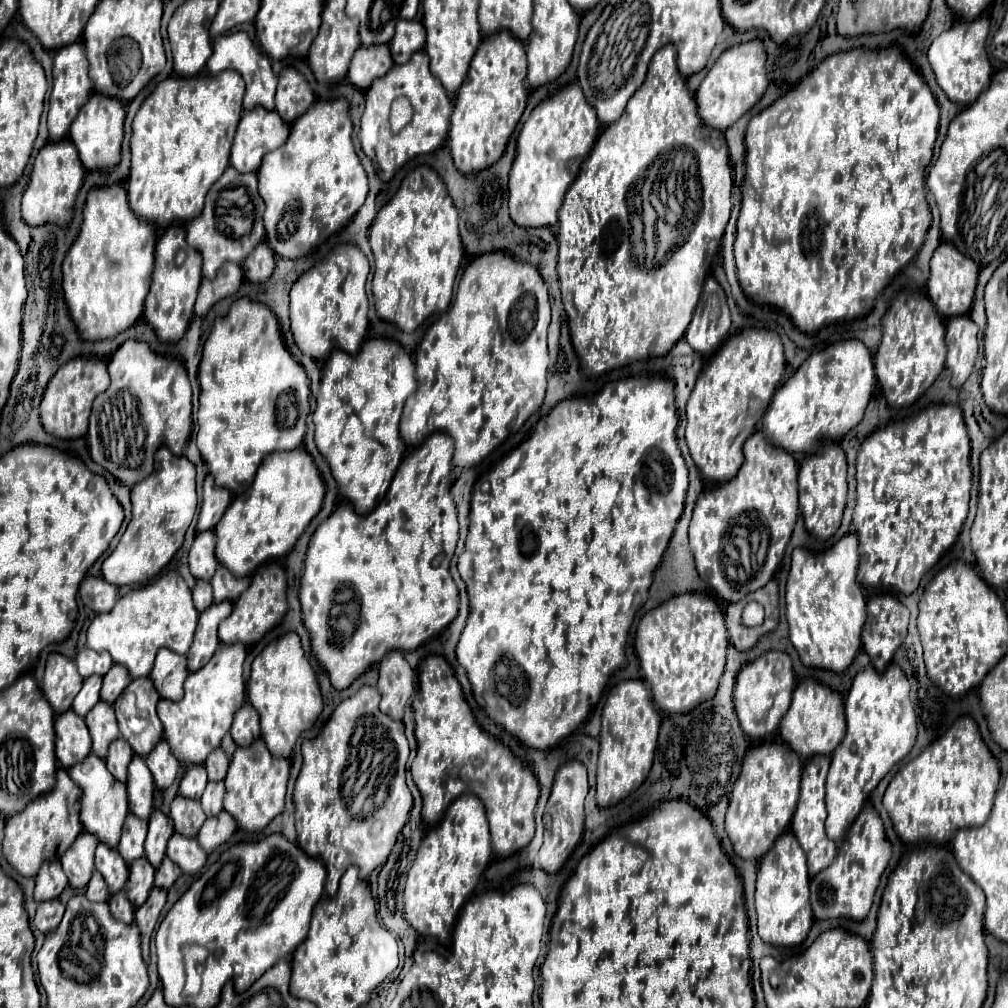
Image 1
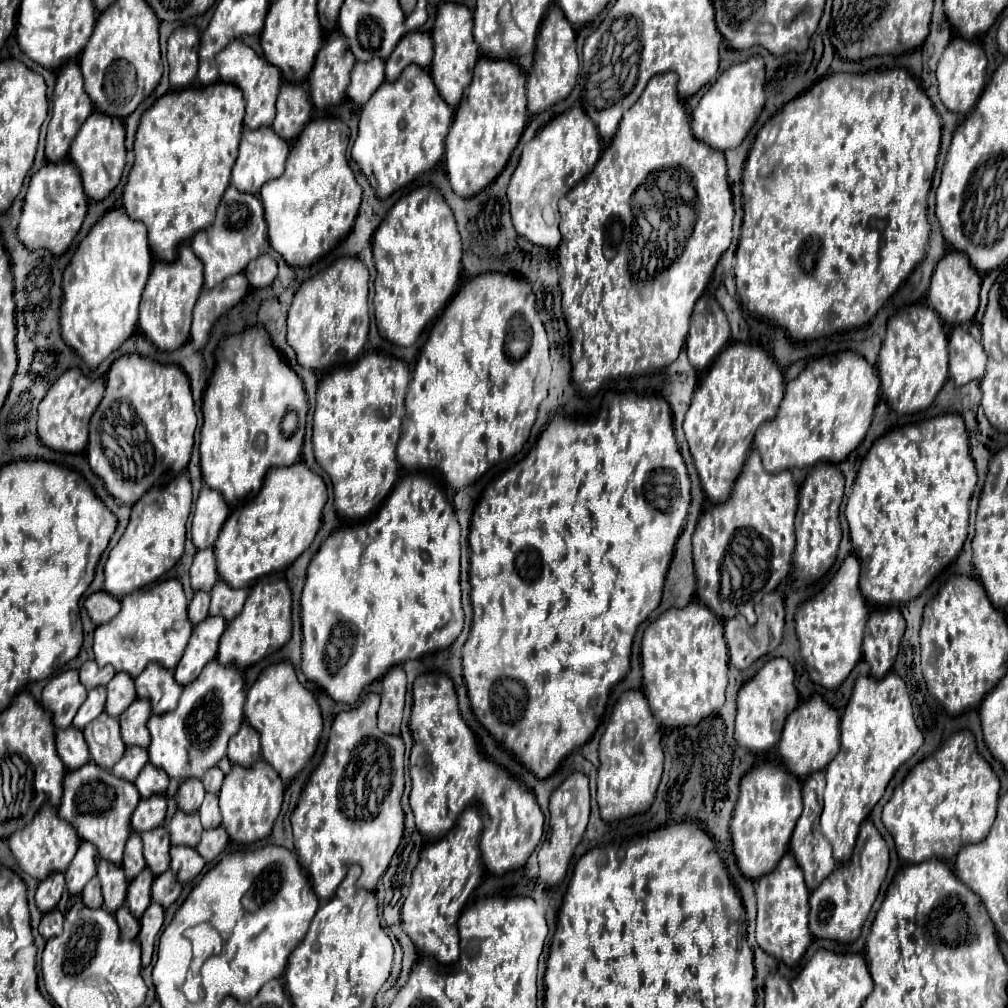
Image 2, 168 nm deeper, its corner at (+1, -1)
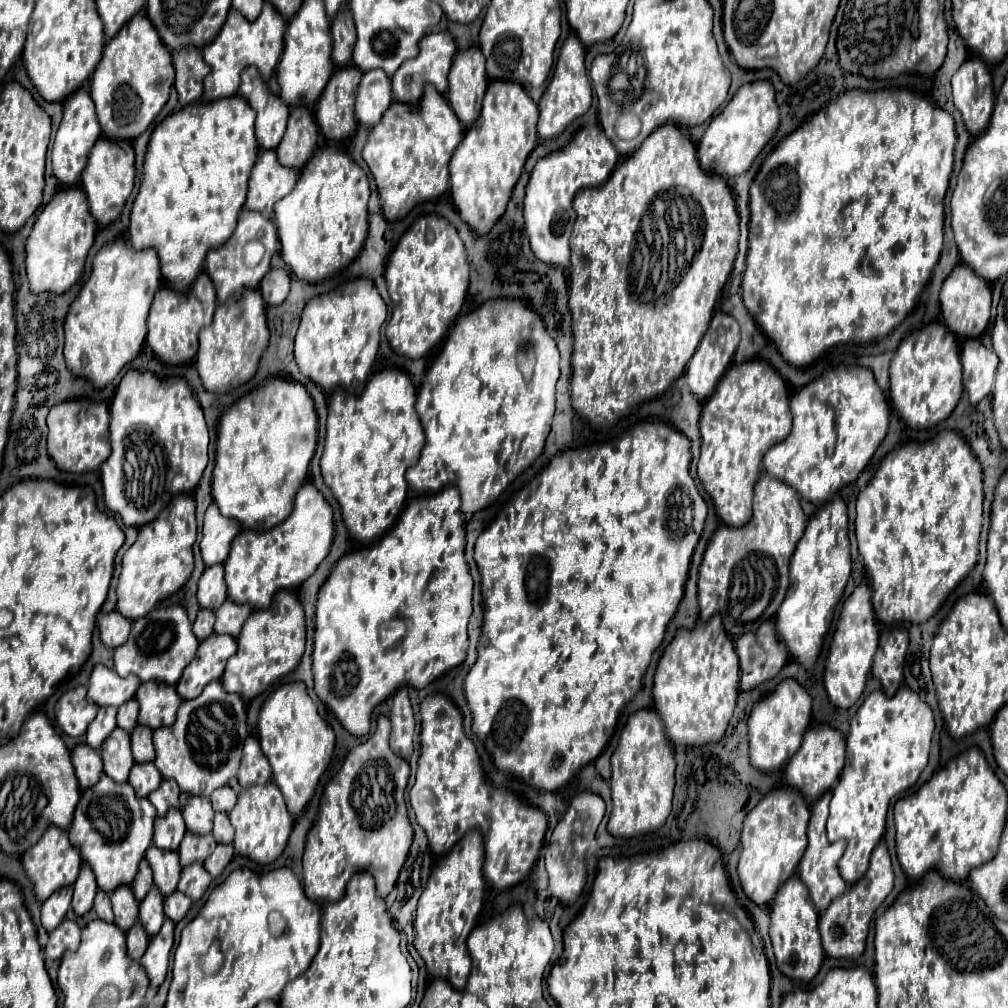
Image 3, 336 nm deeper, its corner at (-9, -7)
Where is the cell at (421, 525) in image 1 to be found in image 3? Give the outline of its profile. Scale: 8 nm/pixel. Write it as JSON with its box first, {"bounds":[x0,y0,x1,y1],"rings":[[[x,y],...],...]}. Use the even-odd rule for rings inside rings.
{"bounds":[312,486,472,736],"rings":[[[446,486],[440,494],[418,498],[416,502],[410,502],[404,512],[400,514],[396,526],[380,540],[376,540],[372,546],[366,546],[362,550],[350,552],[344,558],[338,560],[332,574],[328,576],[326,584],[320,588],[318,602],[316,602],[316,632],[314,632],[314,652],[312,652],[312,670],[314,670],[314,692],[318,698],[336,714],[340,724],[354,736],[366,736],[370,732],[370,718],[374,708],[384,702],[388,696],[392,696],[402,686],[412,688],[424,688],[440,674],[448,672],[450,668],[458,666],[466,658],[468,650],[468,620],[472,614],[472,576],[468,572],[468,564],[464,558],[464,516],[460,512],[460,498],[456,486]]]}

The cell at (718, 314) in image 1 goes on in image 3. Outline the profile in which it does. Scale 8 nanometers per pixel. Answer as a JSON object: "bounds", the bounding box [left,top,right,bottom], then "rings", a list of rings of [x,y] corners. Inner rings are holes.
{"bounds":[686,312,740,402],"rings":[[[716,312],[712,322],[710,322],[708,332],[704,334],[696,354],[692,356],[692,360],[688,362],[688,368],[686,368],[686,384],[690,386],[690,394],[694,394],[694,398],[704,402],[714,392],[718,380],[722,378],[722,374],[728,370],[728,366],[732,362],[732,356],[736,352],[738,342],[740,342],[738,322],[724,312]]]}

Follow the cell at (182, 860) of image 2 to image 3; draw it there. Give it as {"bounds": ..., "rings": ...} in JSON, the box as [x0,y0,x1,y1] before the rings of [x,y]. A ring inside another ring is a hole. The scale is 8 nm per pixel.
{"bounds":[178,864,210,900],"rings":[[[190,864],[182,870],[178,890],[186,892],[186,896],[190,896],[192,900],[200,900],[208,890],[208,886],[210,886],[210,874],[202,864]]]}

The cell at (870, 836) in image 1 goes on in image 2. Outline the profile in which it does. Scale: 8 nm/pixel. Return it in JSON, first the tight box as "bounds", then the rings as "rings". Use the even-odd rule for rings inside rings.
{"bounds":[810,818,890,942],"rings":[[[868,818],[860,826],[860,834],[848,862],[838,864],[832,876],[826,876],[820,888],[810,892],[810,930],[818,938],[838,940],[838,942],[854,942],[860,936],[862,924],[878,896],[878,890],[886,878],[890,864],[890,854],[884,838],[880,836],[874,822]]]}

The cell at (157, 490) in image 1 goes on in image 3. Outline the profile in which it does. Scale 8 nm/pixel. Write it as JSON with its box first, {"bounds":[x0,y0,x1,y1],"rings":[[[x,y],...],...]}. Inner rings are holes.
{"bounds":[116,494,196,618],"rings":[[[178,494],[158,514],[158,518],[138,530],[138,540],[128,548],[122,558],[122,572],[118,580],[118,606],[116,610],[128,618],[144,618],[160,600],[178,592],[192,574],[194,556],[192,544],[196,542],[196,516],[194,498]]]}

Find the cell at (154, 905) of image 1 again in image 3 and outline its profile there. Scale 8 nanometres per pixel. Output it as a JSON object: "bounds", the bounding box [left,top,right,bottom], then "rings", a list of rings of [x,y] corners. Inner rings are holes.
{"bounds":[140,920,174,992],"rings":[[[166,920],[162,930],[154,938],[150,938],[148,950],[140,960],[140,966],[146,968],[152,992],[158,990],[160,984],[164,982],[164,978],[166,978],[172,944],[174,944],[174,922]]]}

